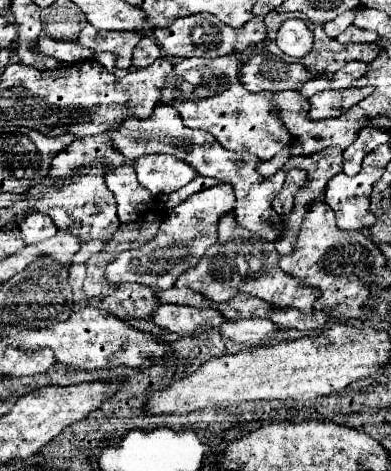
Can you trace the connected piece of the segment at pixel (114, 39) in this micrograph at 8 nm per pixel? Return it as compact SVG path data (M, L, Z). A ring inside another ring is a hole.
M87 25L81 33L77 43L101 53L101 51L111 51L117 55L117 67L127 69L131 65L131 53L135 45L143 39L141 33L137 31L97 31L93 25Z

